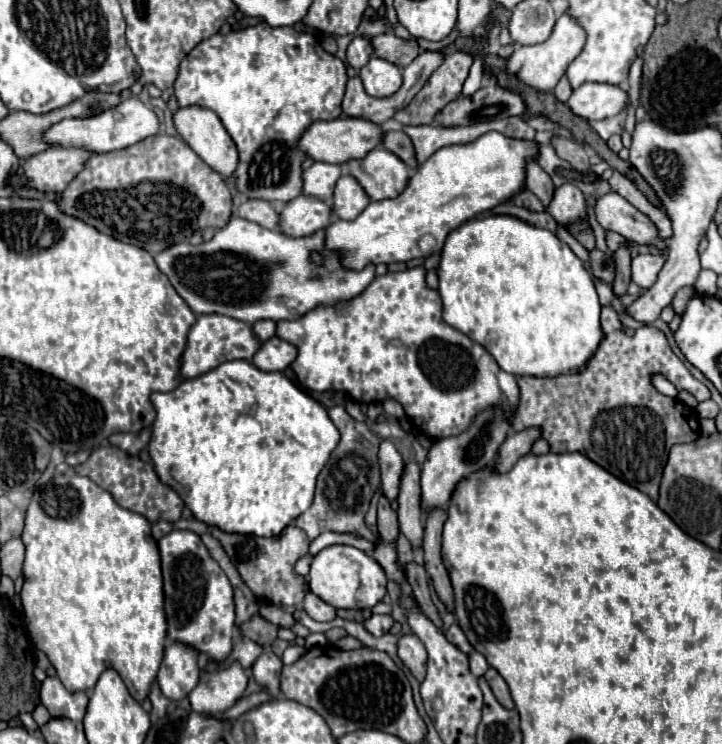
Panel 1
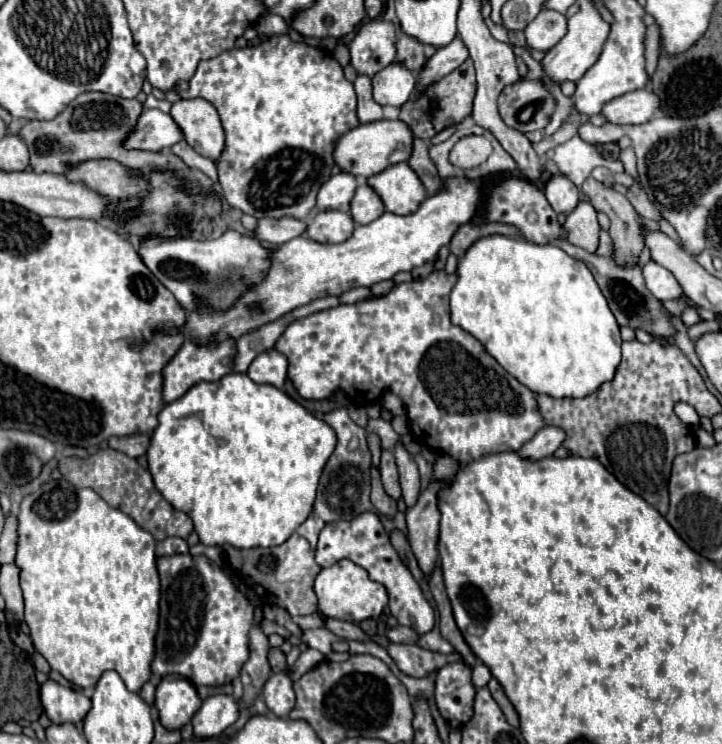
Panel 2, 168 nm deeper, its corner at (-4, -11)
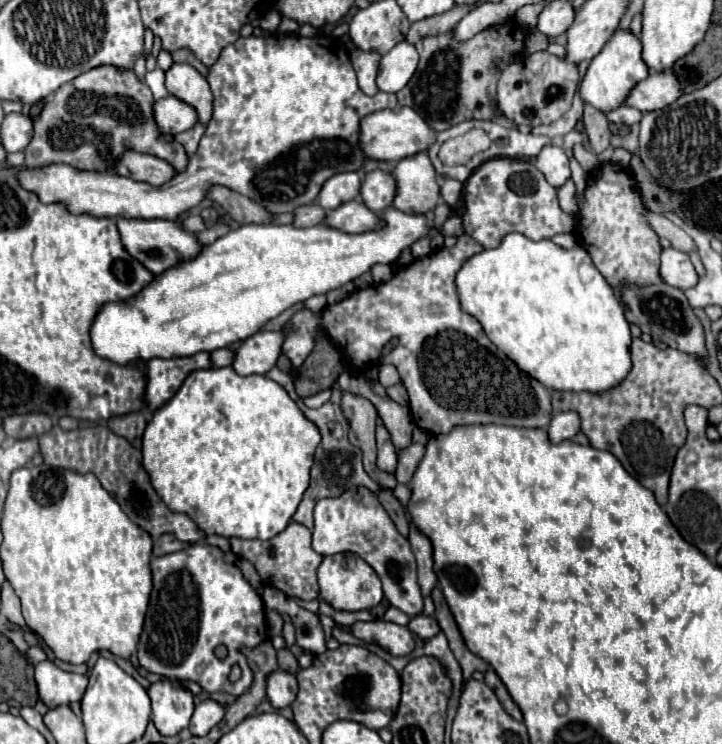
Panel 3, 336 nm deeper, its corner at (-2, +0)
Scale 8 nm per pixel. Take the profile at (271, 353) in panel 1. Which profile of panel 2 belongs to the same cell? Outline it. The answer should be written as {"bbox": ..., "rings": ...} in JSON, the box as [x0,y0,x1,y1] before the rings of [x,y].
{"bbox":[246,349,288,389],"rings":[[[268,349],[260,353],[246,371],[246,375],[254,383],[268,383],[278,389],[284,387],[286,373],[288,373],[288,359],[276,349]]]}

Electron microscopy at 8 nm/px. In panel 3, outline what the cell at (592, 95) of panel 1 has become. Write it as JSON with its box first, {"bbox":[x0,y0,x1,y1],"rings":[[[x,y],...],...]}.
{"bbox":[626,72,684,112],"rings":[[[652,72],[642,80],[626,98],[628,106],[634,106],[642,112],[662,110],[676,102],[684,94],[684,88],[674,72]]]}

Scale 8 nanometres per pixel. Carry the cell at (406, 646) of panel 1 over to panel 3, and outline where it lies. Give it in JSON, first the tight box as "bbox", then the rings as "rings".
{"bbox":[352,622,414,656],"rings":[[[356,622],[352,634],[364,642],[380,644],[392,656],[408,656],[414,650],[414,634],[406,626],[398,626],[394,622]]]}

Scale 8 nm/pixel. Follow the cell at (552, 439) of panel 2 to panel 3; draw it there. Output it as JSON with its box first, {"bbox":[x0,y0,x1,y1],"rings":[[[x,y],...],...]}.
{"bbox":[548,412,580,444],"rings":[[[558,412],[558,414],[554,414],[554,418],[548,426],[548,436],[550,436],[552,444],[570,440],[578,432],[580,432],[580,416],[576,412]]]}

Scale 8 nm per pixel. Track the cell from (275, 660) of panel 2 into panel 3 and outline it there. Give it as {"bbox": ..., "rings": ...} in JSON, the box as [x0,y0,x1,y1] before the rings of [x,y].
{"bbox":[278,648,298,674],"rings":[[[288,648],[278,650],[278,664],[280,664],[282,670],[286,670],[290,674],[296,674],[298,672],[298,660],[296,660],[296,656]]]}

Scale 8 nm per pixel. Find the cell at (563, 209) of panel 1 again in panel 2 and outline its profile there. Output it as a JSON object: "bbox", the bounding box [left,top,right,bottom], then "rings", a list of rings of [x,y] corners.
{"bbox":[546,175,580,215],"rings":[[[554,175],[548,183],[546,183],[546,199],[552,205],[552,209],[560,215],[570,215],[576,205],[580,203],[580,191],[576,189],[576,185],[564,177],[564,175]]]}

